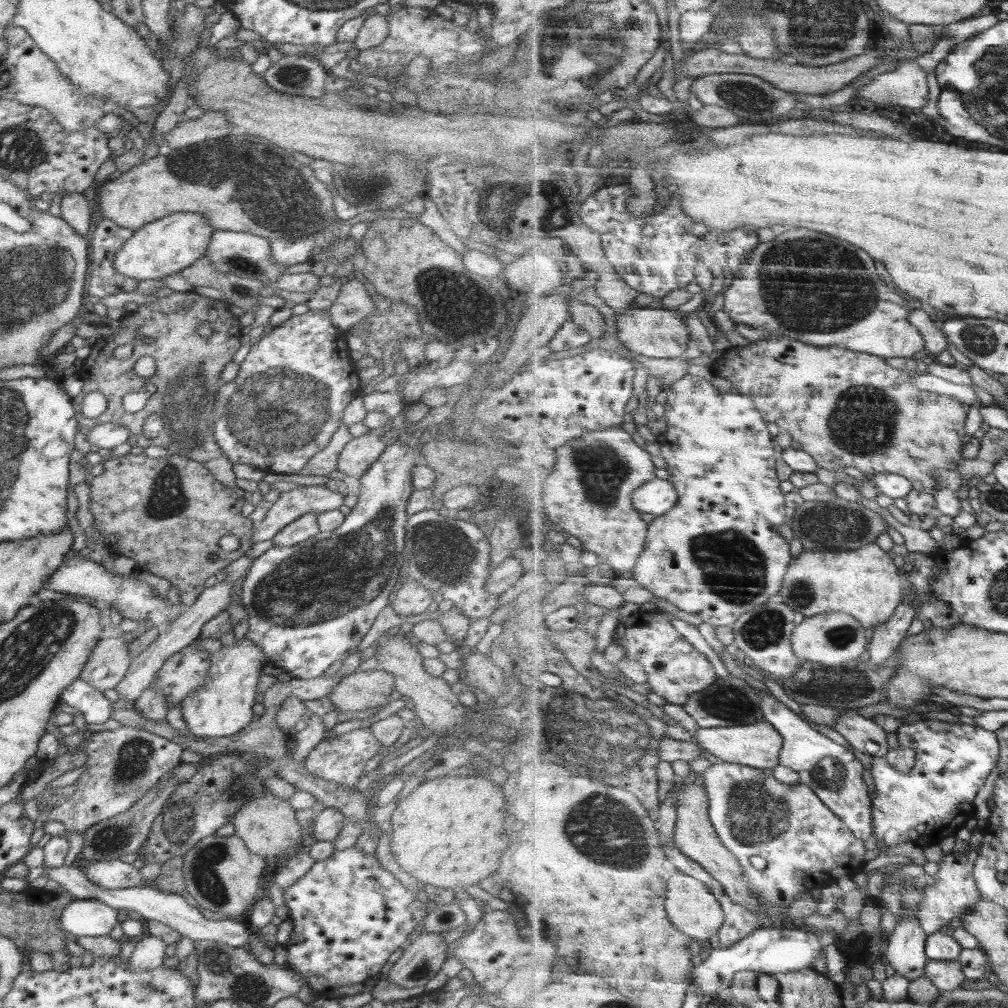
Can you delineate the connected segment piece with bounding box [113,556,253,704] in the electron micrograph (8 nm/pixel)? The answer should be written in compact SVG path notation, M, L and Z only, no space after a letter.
M242 556L230 562L224 570L227 572L227 577L224 581L218 582L211 587L206 587L203 592L200 592L200 596L196 599L194 604L185 606L182 614L176 618L176 620L161 627L158 636L140 653L140 656L132 658L130 666L126 671L124 679L115 687L114 693L116 696L124 702L129 704L136 703L142 692L147 690L155 680L156 673L160 670L160 667L164 665L164 661L174 653L178 652L181 648L192 644L197 638L201 636L201 630L206 622L212 620L218 613L222 612L231 602L232 587L235 583L238 583L239 578L243 578L250 571L250 565L252 565L252 558Z

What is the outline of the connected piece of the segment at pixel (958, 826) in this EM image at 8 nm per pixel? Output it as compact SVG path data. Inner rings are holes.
M906 720L896 732L900 747L914 748L917 751L917 764L912 772L904 773L896 769L885 758L874 758L872 774L876 789L872 793L874 808L875 837L878 844L898 846L900 842L913 842L925 848L941 845L944 840L956 837L957 832L966 828L972 819L978 818L976 798L984 788L988 776L999 767L1001 743L997 733L987 731L982 726L972 724L950 724L940 720Z

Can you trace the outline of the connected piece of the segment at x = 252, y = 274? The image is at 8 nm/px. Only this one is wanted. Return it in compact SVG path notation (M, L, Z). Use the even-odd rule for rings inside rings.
M215 230L211 235L207 250L203 258L212 264L214 271L219 274L233 273L241 278L252 279L254 282L272 284L277 282L280 276L286 274L283 265L274 265L269 258L269 241L266 238L249 234L248 232L231 232L228 230Z

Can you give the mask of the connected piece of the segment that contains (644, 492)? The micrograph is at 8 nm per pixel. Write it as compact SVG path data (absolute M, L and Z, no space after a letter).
M657 478L632 494L633 504L640 512L665 515L678 505L678 490L670 479Z

